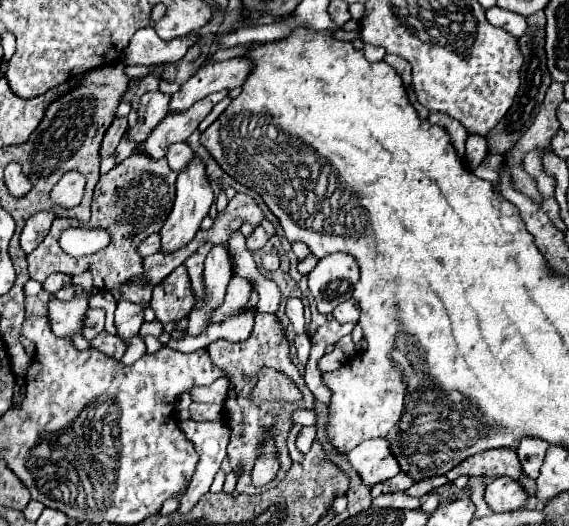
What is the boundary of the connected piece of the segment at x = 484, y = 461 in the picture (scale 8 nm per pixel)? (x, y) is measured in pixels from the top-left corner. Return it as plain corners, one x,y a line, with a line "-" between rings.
488,449
486,453
468,457
462,461
462,465
456,465
450,473
446,473
446,477
448,481
458,479
460,475
484,475
490,479
498,475
510,475
512,479
518,479
520,473
522,467
514,449

